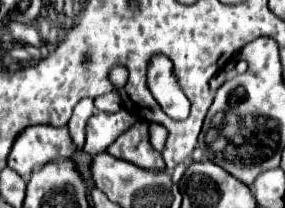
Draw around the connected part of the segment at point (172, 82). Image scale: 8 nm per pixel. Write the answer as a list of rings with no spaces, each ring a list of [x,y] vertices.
[[[152,57],[148,65],[148,85],[154,99],[172,119],[186,119],[190,115],[190,101],[178,89],[176,77],[172,75],[172,63],[168,57]]]

